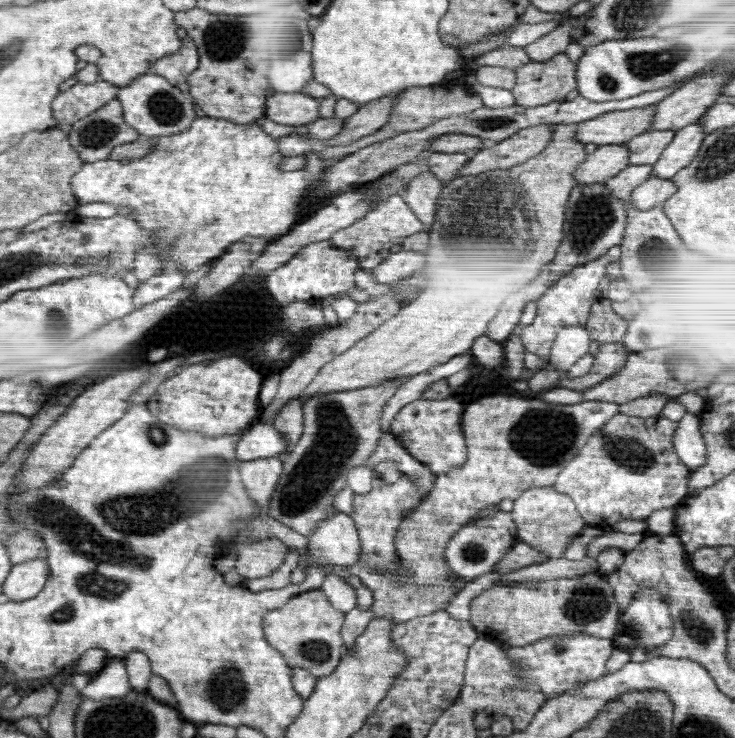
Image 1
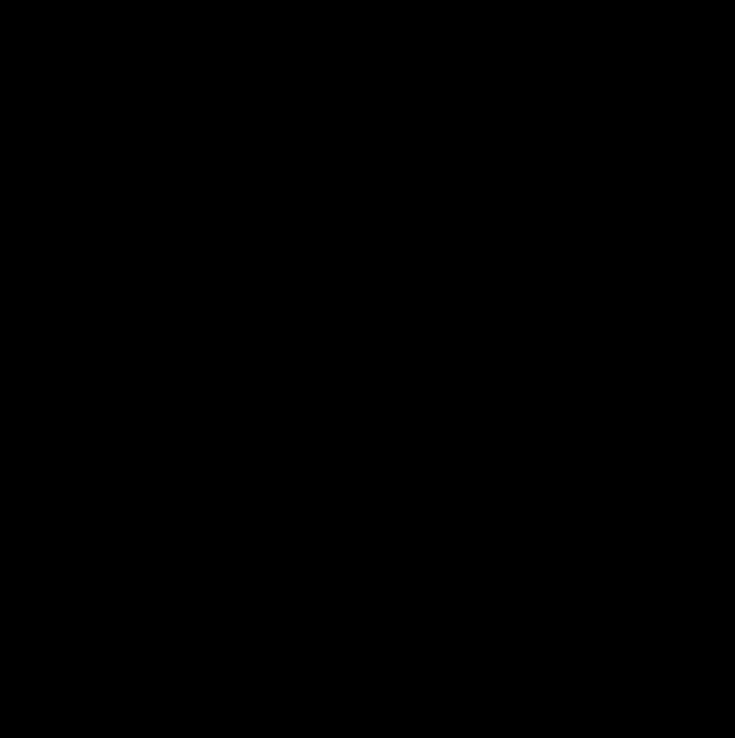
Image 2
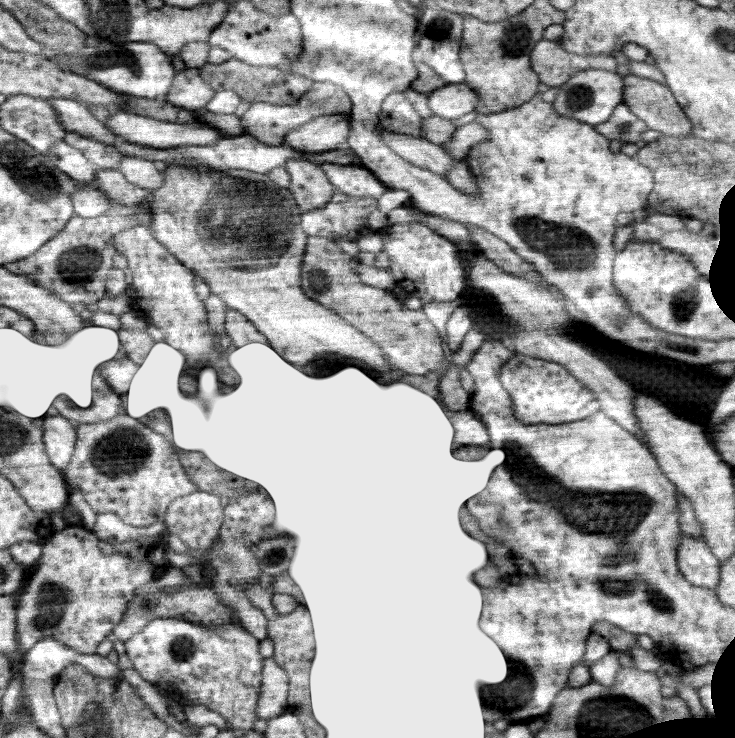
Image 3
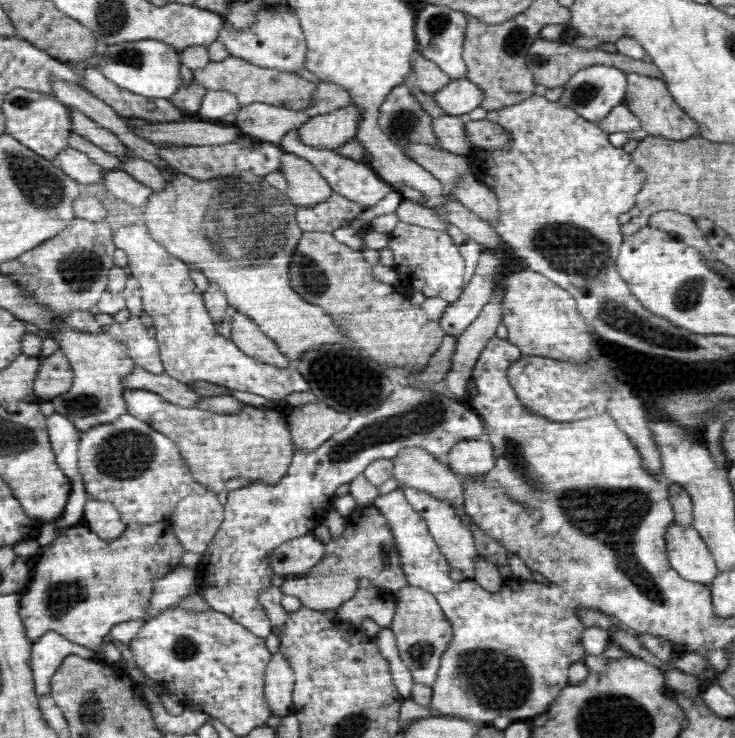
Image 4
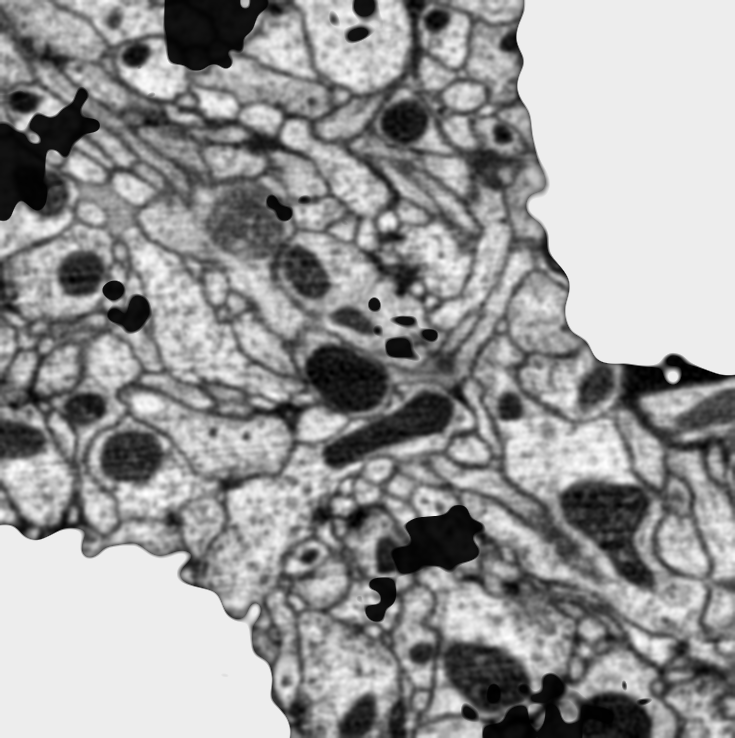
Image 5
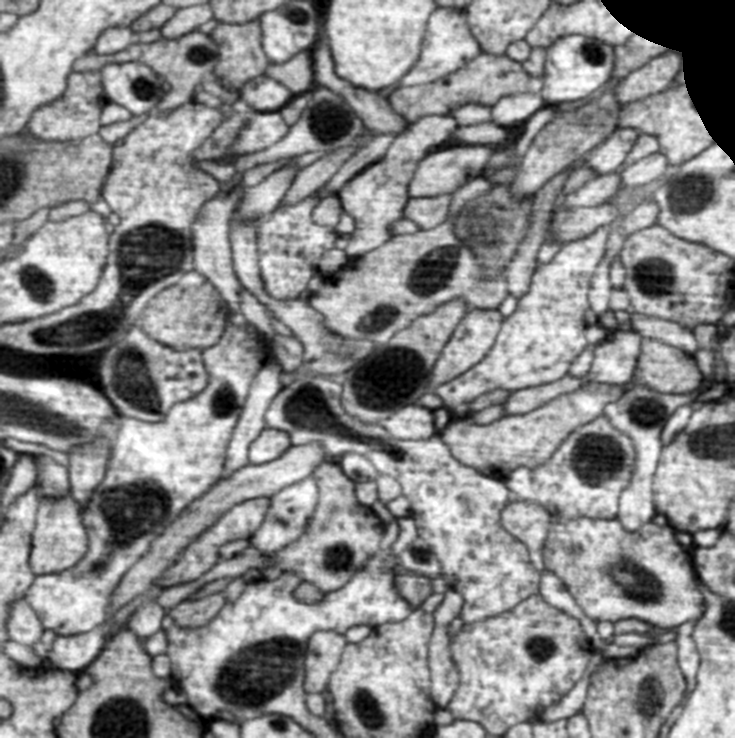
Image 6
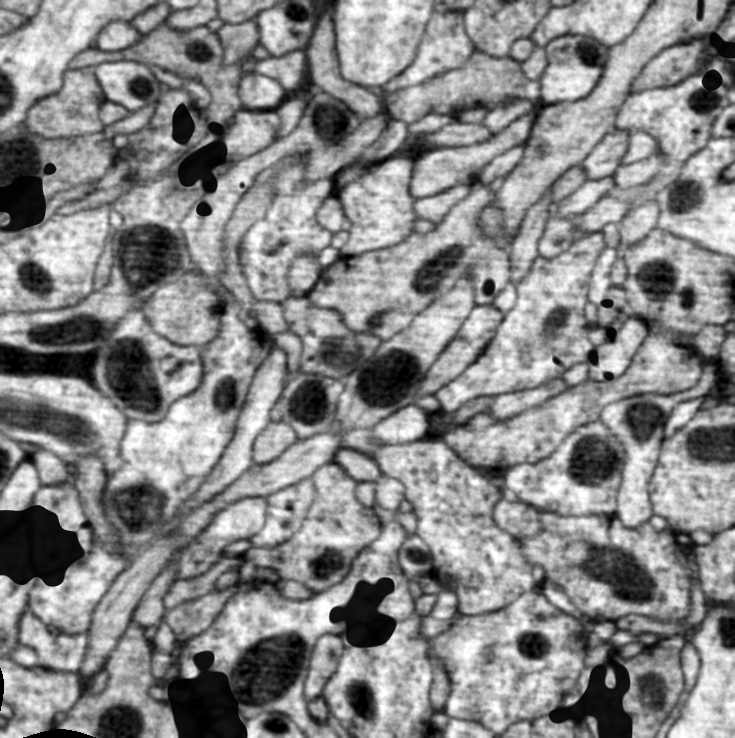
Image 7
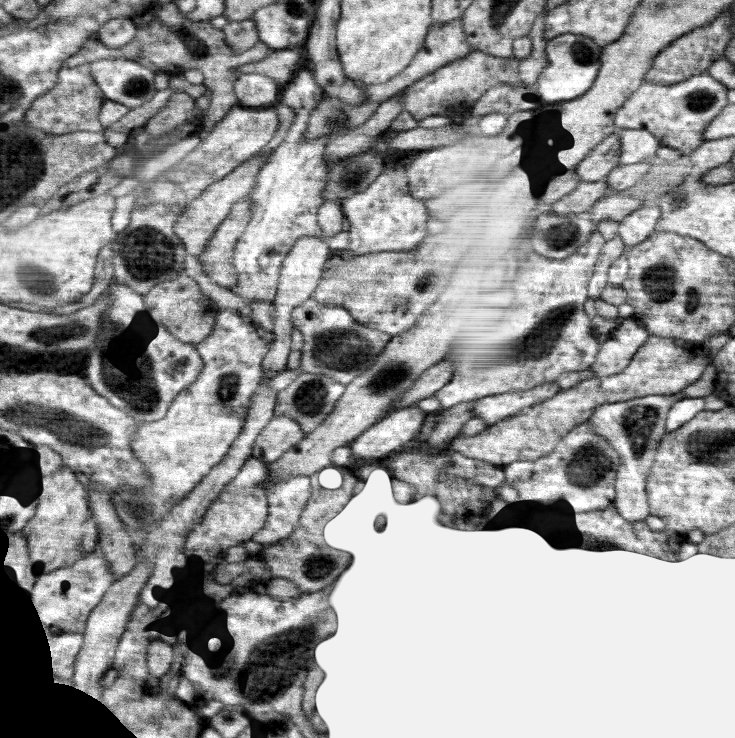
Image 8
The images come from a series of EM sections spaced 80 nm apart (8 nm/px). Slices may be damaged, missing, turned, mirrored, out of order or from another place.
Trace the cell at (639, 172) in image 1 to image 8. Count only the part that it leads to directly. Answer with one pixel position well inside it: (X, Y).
(585, 194)

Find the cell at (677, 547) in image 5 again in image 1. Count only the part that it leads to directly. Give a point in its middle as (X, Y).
(26, 580)

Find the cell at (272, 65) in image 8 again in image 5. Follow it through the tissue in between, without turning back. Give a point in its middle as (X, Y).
(434, 77)

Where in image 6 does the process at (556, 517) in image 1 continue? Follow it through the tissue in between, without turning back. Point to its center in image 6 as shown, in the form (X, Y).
(526, 521)

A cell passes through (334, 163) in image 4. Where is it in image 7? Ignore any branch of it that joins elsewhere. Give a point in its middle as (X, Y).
(380, 212)

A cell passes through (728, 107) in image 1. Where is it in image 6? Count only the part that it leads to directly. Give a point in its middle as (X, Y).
(684, 120)

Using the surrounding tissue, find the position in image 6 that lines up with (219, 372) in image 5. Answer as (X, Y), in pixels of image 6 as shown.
(515, 372)

